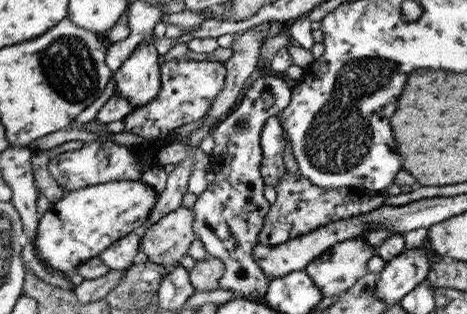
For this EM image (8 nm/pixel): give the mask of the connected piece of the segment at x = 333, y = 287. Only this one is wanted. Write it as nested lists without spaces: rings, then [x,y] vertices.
[[[353,238],[333,244],[303,271],[315,281],[324,297],[337,297],[367,274],[367,264],[375,255],[376,248],[366,240]]]

